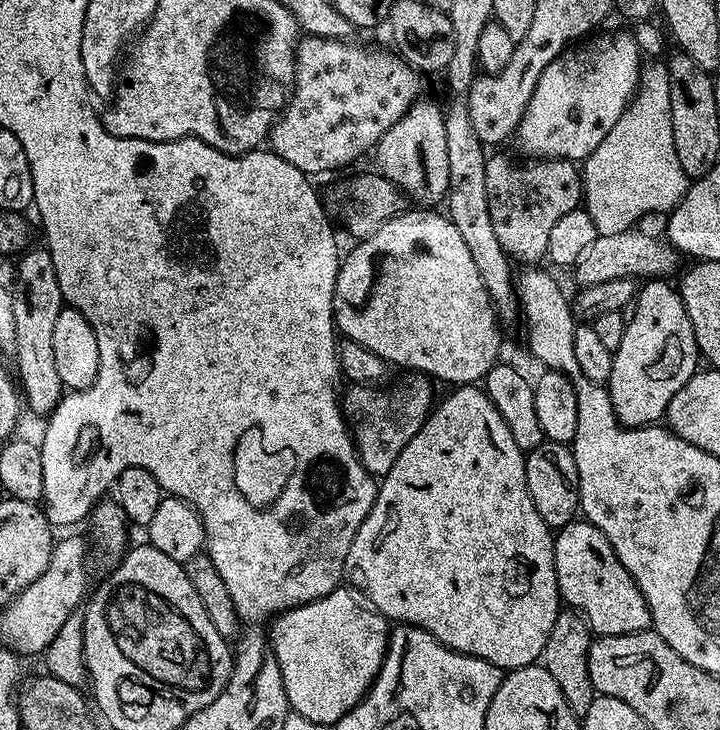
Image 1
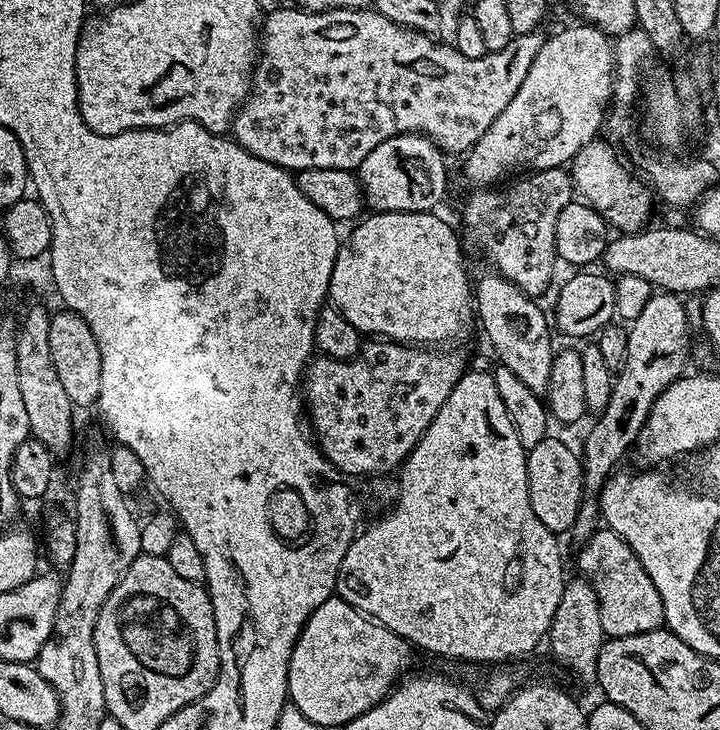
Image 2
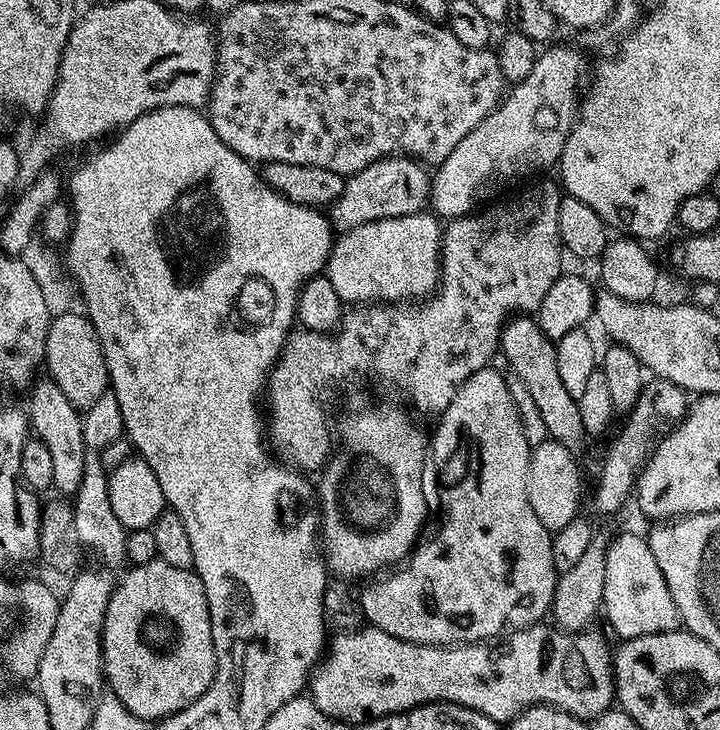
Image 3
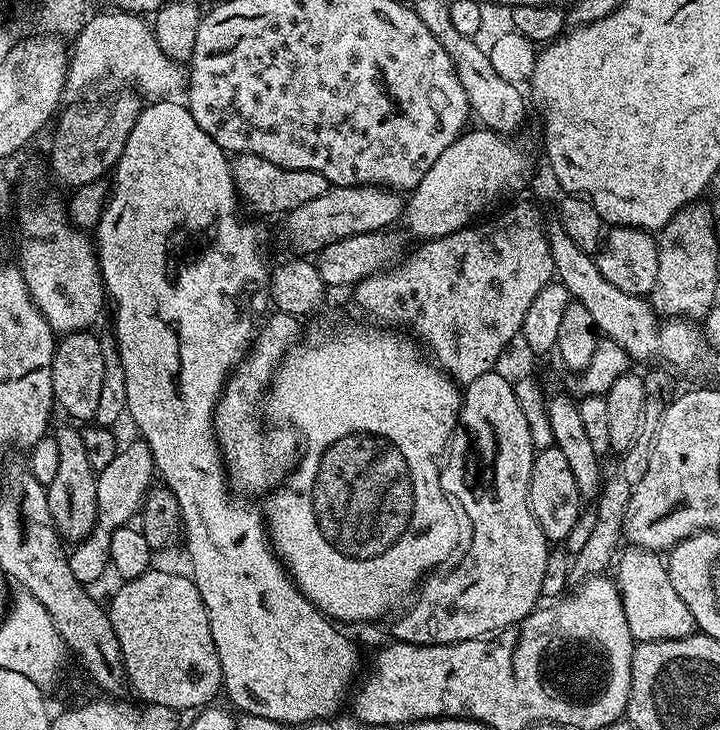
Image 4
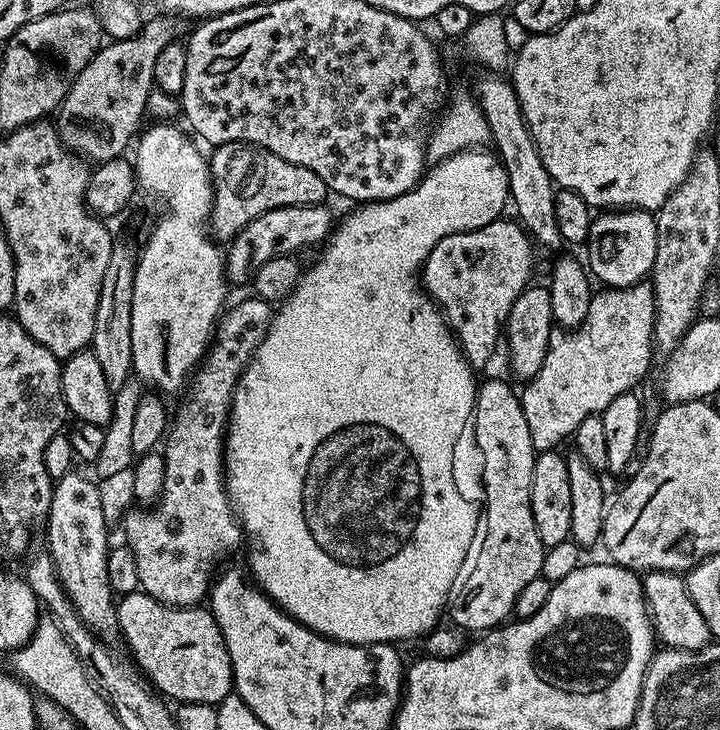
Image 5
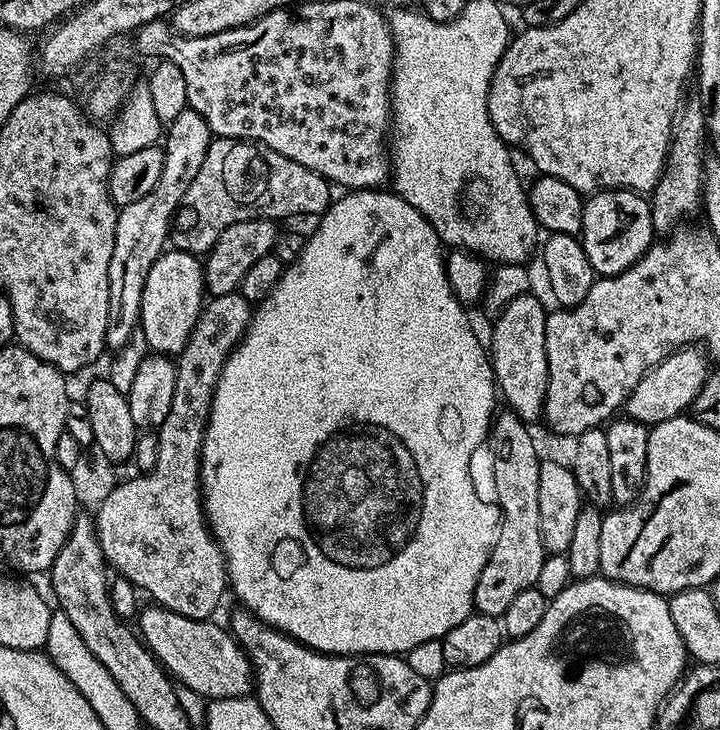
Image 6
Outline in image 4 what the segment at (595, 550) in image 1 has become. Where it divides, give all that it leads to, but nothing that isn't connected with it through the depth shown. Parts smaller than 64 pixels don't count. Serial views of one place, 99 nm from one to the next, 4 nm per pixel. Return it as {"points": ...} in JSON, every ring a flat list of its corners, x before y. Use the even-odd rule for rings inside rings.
{"points":[[628,546,625,549,620,556,620,565,616,568,614,579,616,587,620,589,633,641,680,640,683,636,693,635,697,631,694,614,690,614,690,606,686,606,678,590,674,590,667,563,648,548]]}

